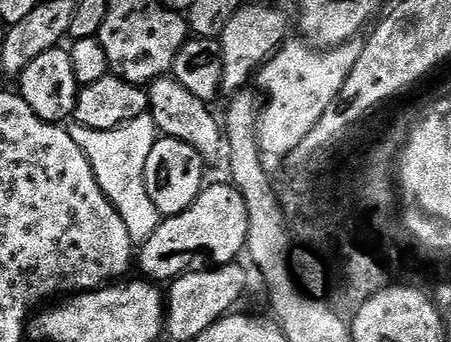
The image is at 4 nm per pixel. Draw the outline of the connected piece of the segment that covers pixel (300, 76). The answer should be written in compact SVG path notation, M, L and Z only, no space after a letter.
M306 42L291 43L284 43L257 72L257 84L259 80L258 87L265 97L263 111L259 114L259 146L268 157L290 157L301 138L305 138L305 134L317 126L321 114L329 110L329 102L333 102L341 86L345 86L363 49L359 42L348 42L326 50Z

